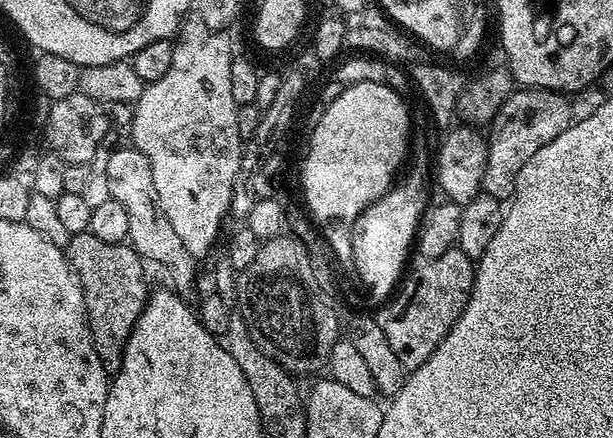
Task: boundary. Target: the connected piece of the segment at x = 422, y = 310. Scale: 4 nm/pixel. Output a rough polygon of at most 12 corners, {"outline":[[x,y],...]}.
{"outline":[[460,248],[403,276],[376,320],[407,371],[458,322],[475,262]]}

